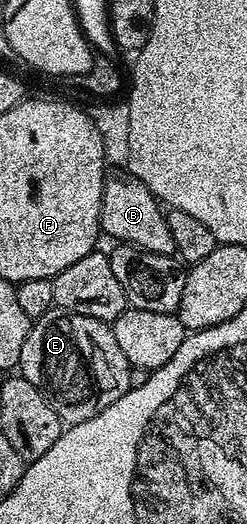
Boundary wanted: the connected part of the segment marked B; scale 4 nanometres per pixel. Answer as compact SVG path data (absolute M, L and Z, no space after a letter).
M129 173L123 175L107 174L106 184L102 190L102 204L100 205L101 230L106 231L118 243L131 243L152 253L173 256L175 254L172 232L168 229L166 211L163 204L140 181Z

